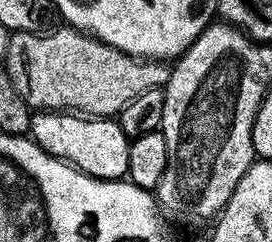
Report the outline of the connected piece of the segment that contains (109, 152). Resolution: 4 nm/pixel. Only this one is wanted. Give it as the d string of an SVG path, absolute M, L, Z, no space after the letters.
M38 111L30 118L29 136L50 157L67 161L90 177L101 181L116 181L126 177L131 138L124 135L117 120L65 111Z

